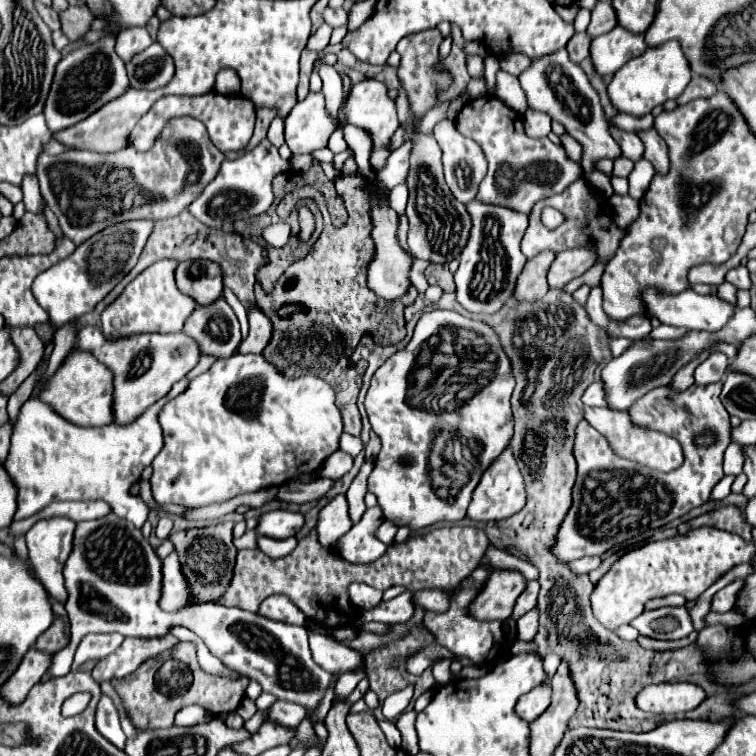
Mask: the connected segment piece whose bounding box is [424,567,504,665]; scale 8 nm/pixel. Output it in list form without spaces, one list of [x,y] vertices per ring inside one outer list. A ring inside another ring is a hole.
[[[476,567],[468,579],[462,581],[462,589],[460,593],[454,595],[452,599],[452,605],[446,613],[426,613],[424,615],[424,625],[428,631],[432,631],[438,639],[438,643],[446,649],[450,649],[452,653],[458,653],[458,655],[464,655],[466,659],[470,659],[474,665],[488,665],[492,659],[496,659],[496,655],[500,653],[502,649],[502,643],[504,643],[504,631],[502,631],[502,621],[492,621],[492,623],[486,623],[486,621],[476,621],[474,617],[466,615],[466,607],[468,607],[468,599],[474,599],[478,595],[478,591],[482,589],[486,577],[490,575],[488,569],[484,567]]]

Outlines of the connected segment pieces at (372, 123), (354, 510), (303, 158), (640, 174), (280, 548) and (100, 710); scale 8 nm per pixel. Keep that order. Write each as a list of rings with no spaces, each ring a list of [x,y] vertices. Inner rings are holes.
[[[366,79],[366,81],[354,85],[352,91],[348,93],[346,101],[344,101],[344,117],[346,117],[346,123],[356,125],[356,127],[362,127],[364,131],[368,131],[372,135],[370,165],[372,165],[372,169],[376,173],[380,169],[384,169],[386,167],[386,161],[388,161],[388,157],[392,153],[392,151],[388,151],[388,143],[392,143],[392,135],[400,127],[398,117],[396,117],[394,101],[386,93],[386,85],[380,83],[380,81],[374,81],[374,79]]]
[[[364,461],[362,469],[358,471],[358,475],[354,477],[346,497],[348,497],[348,513],[352,517],[352,521],[358,521],[362,517],[362,513],[366,511],[366,505],[364,505],[364,495],[366,495],[366,479],[372,471],[372,463],[370,461]]]
[[[293,154],[290,158],[292,170],[298,173],[305,173],[313,165],[313,158],[311,155]]]
[[[640,159],[640,161],[634,165],[634,169],[632,169],[630,177],[628,177],[628,183],[630,183],[628,195],[634,197],[634,199],[642,199],[642,197],[646,195],[648,187],[650,187],[652,177],[654,177],[654,167],[652,167],[652,163],[646,161],[646,159]]]
[[[258,537],[258,549],[264,551],[272,559],[280,559],[284,555],[290,555],[296,549],[298,539],[288,537],[288,539],[270,539],[270,537]]]
[[[103,695],[97,705],[95,713],[95,726],[100,729],[100,735],[108,737],[108,741],[112,745],[116,745],[118,749],[124,749],[126,745],[126,735],[120,729],[120,721],[118,721],[118,711],[112,699]]]

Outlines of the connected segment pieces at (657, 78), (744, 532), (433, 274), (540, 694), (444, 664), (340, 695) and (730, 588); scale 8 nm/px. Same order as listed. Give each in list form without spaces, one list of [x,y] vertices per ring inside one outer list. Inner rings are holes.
[[[668,41],[660,47],[646,49],[642,55],[636,59],[630,59],[620,71],[614,73],[612,81],[608,83],[608,97],[610,103],[620,111],[620,113],[630,113],[636,117],[652,113],[654,107],[664,105],[668,99],[676,101],[686,85],[690,83],[692,73],[688,69],[688,61],[680,49],[678,41]]]
[[[726,505],[720,509],[714,509],[710,513],[704,513],[692,521],[688,521],[690,527],[702,527],[702,525],[712,525],[718,529],[726,529],[726,531],[734,531],[738,533],[742,539],[752,541],[752,529],[754,525],[750,525],[744,517],[744,511],[738,509],[736,505]]]
[[[432,263],[428,269],[426,269],[426,277],[428,277],[428,283],[430,285],[440,285],[444,291],[454,291],[454,279],[452,279],[452,273],[448,269],[448,263]]]
[[[540,685],[522,695],[516,703],[516,715],[524,721],[534,721],[550,705],[550,685]]]
[[[440,659],[434,667],[432,667],[432,673],[434,673],[434,679],[438,685],[446,685],[454,679],[454,675],[450,673],[450,659]]]
[[[348,673],[348,675],[344,675],[344,677],[340,677],[338,681],[336,681],[336,687],[334,687],[334,701],[332,701],[332,705],[336,705],[340,699],[346,699],[346,695],[356,687],[356,683],[360,681],[360,679],[364,679],[366,677],[366,673]]]
[[[742,579],[726,585],[724,589],[720,589],[714,597],[712,597],[712,603],[710,603],[710,609],[716,611],[716,613],[726,613],[726,611],[732,611],[734,609],[734,601],[736,601],[736,593],[742,589]]]

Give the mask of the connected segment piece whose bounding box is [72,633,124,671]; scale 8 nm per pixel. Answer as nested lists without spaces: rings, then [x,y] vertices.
[[[116,633],[86,635],[82,639],[82,643],[78,645],[78,651],[76,651],[76,657],[74,657],[74,663],[72,663],[72,671],[78,671],[86,661],[102,659],[102,657],[110,655],[112,651],[116,651],[120,647],[122,641],[124,641],[124,637],[116,635]]]

